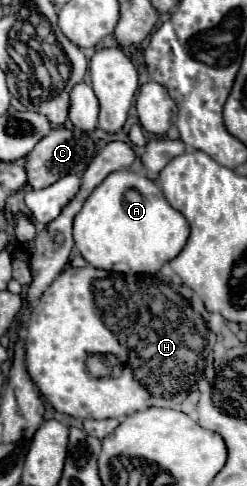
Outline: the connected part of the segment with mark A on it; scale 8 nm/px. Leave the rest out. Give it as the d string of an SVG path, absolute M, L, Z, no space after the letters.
M118 170L106 176L106 180L88 196L82 210L74 218L74 242L84 260L94 268L122 274L156 274L162 264L180 254L188 240L188 230L188 222L166 202L156 182L130 170Z

